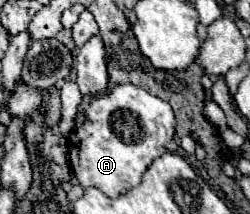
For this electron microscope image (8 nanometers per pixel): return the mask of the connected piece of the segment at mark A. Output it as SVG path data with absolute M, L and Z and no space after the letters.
M132 83L116 85L112 91L102 93L90 101L84 113L84 123L74 131L74 149L70 149L72 173L84 189L96 187L106 197L118 197L120 193L126 193L128 189L136 187L148 165L166 151L166 143L174 137L174 125L174 113L166 101L150 95L148 91Z

